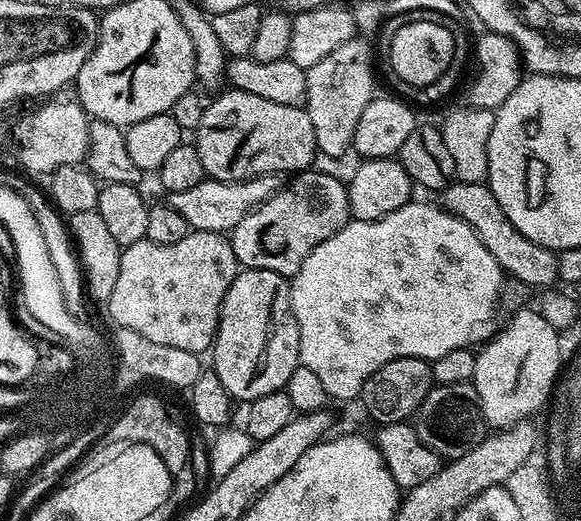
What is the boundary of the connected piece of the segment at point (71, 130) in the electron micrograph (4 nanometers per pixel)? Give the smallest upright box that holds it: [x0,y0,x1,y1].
[16,101,90,177]

